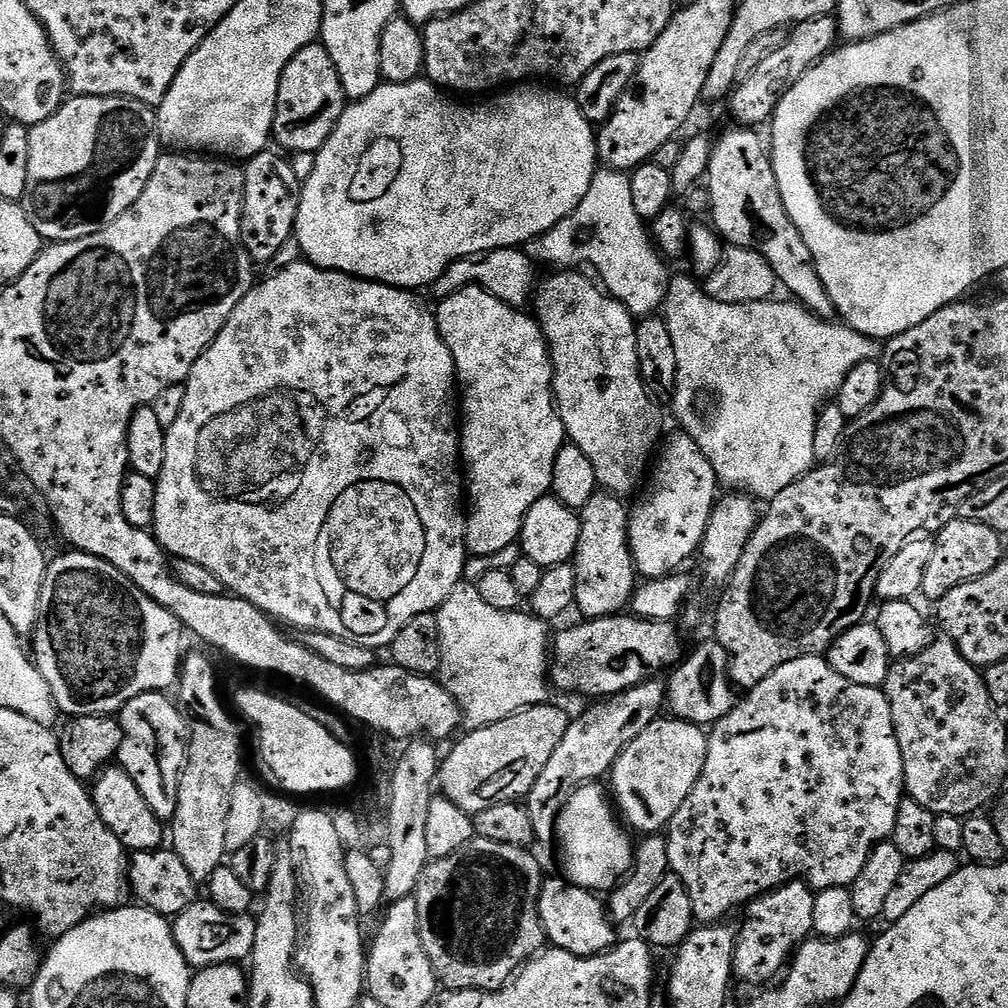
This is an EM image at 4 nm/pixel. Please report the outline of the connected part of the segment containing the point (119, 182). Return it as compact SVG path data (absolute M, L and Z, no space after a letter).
M73 95L65 99L60 109L46 118L46 122L28 128L28 141L30 167L26 173L26 194L22 207L44 242L70 242L86 238L122 218L122 214L138 202L142 190L146 190L154 174L154 166L162 155L155 111L131 96Z

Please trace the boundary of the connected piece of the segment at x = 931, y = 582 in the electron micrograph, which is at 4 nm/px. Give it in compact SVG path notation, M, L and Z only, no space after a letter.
M959 518L951 520L938 533L935 533L934 555L926 566L926 575L922 578L920 591L923 599L938 602L954 590L954 586L962 586L974 578L982 578L982 574L990 574L994 566L1005 559L1004 544L1001 533L990 530L990 526L982 526L982 522L970 522Z

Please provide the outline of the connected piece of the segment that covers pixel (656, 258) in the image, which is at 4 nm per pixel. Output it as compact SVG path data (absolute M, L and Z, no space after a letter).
M616 169L597 171L586 197L570 215L551 228L546 235L525 245L525 252L537 263L550 264L560 270L594 268L605 291L622 301L637 318L646 318L662 307L672 277L646 222L634 207L631 177Z

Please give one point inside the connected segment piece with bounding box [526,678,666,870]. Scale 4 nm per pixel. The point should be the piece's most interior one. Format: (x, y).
(593, 741)

